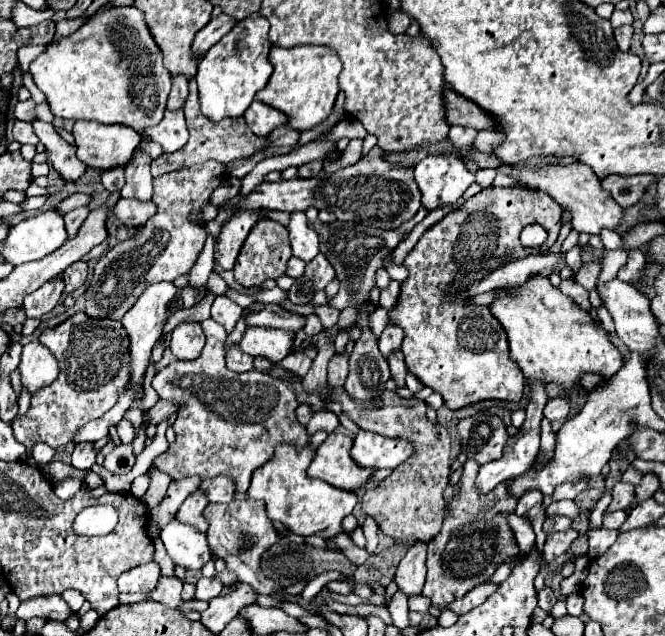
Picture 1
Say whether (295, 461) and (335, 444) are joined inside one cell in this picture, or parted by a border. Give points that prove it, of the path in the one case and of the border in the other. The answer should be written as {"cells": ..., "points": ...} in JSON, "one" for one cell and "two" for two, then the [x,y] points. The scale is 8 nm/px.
{"cells":"two","points":[[316,450],[313,462],[311,462],[307,470],[309,477],[328,482],[328,485],[336,486],[336,489],[355,493]]}

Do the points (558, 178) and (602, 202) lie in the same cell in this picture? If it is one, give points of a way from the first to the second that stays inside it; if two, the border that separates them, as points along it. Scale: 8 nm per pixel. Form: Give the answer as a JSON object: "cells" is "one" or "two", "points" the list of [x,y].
{"cells":"one","points":[[580,195]]}

